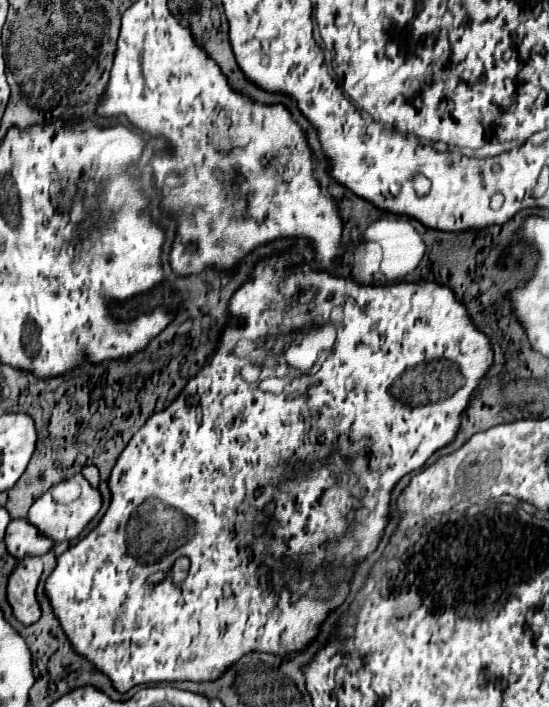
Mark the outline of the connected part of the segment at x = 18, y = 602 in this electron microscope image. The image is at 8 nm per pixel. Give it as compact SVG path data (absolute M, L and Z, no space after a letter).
M24 558L18 560L14 574L8 580L8 602L14 610L14 616L22 624L34 624L40 620L42 610L36 598L36 582L42 576L42 560L40 558Z

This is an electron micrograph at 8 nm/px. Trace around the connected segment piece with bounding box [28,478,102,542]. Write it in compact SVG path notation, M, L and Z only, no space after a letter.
M84 478L80 484L80 496L70 504L60 504L52 492L44 492L30 508L28 522L56 542L74 540L88 526L88 522L100 512L102 496Z

